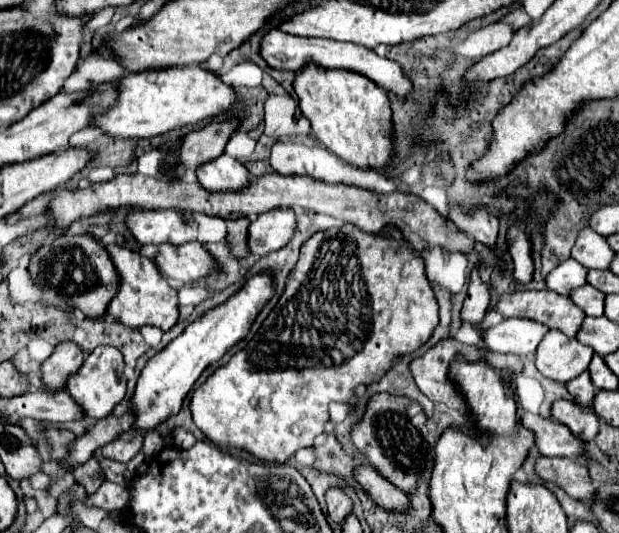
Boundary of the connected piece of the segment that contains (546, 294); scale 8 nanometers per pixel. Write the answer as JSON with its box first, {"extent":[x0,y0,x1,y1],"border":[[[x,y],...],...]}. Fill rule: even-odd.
{"extent":[494,291,582,337],"border":[[[514,291],[504,293],[496,307],[494,307],[504,319],[510,317],[522,317],[532,319],[548,329],[558,329],[568,337],[574,337],[578,333],[578,327],[582,325],[582,311],[570,303],[570,299],[562,295],[554,295],[552,291]]]}

